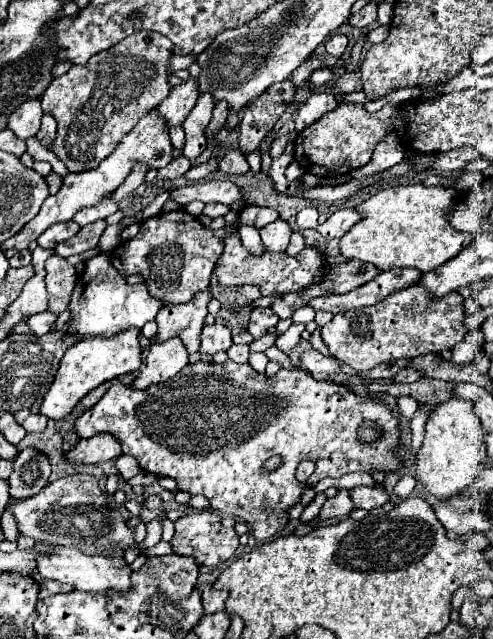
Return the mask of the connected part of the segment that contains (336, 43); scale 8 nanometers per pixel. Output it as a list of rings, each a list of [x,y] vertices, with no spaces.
[[[334,35],[332,39],[326,41],[326,51],[332,57],[342,57],[342,53],[346,51],[346,45],[348,45],[348,39],[344,35]]]

